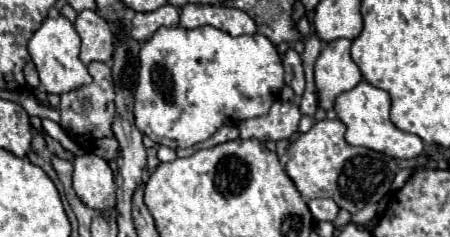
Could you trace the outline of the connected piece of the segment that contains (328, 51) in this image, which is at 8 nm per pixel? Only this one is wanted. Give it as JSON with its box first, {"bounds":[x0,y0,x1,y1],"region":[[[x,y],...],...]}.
{"bounds":[314,39,362,109],"region":[[[334,39],[326,43],[316,61],[314,77],[320,105],[324,109],[332,109],[334,99],[340,93],[350,91],[362,81],[362,73],[350,57],[350,45],[350,39]]]}

